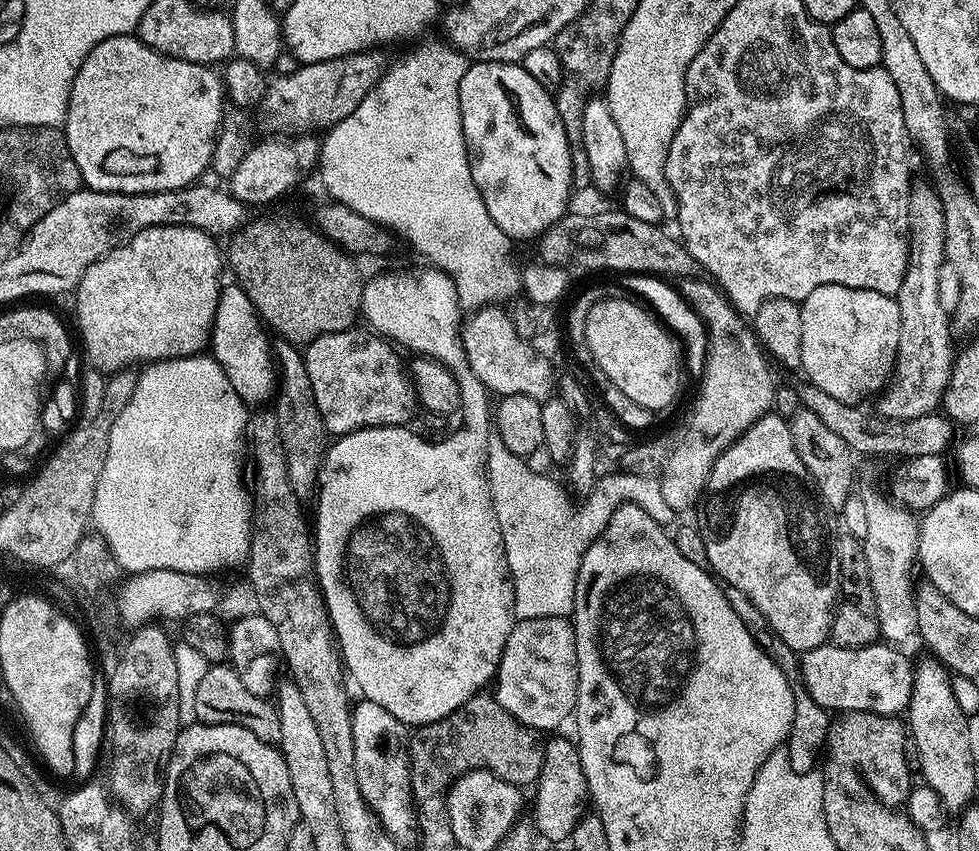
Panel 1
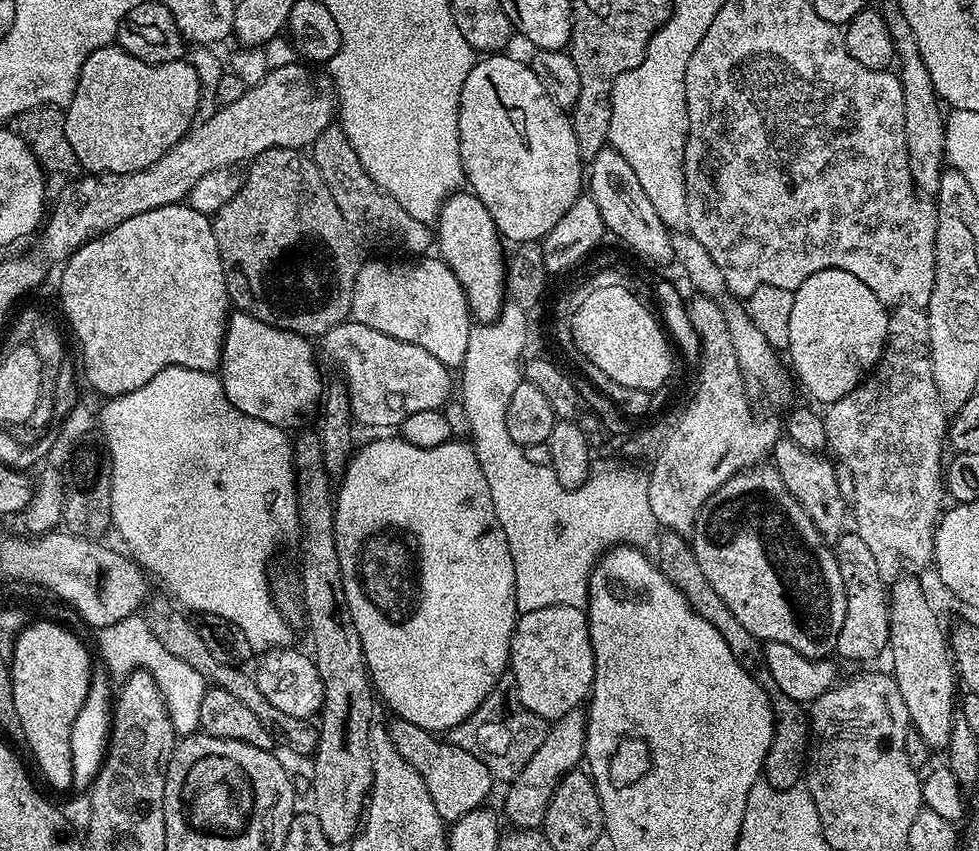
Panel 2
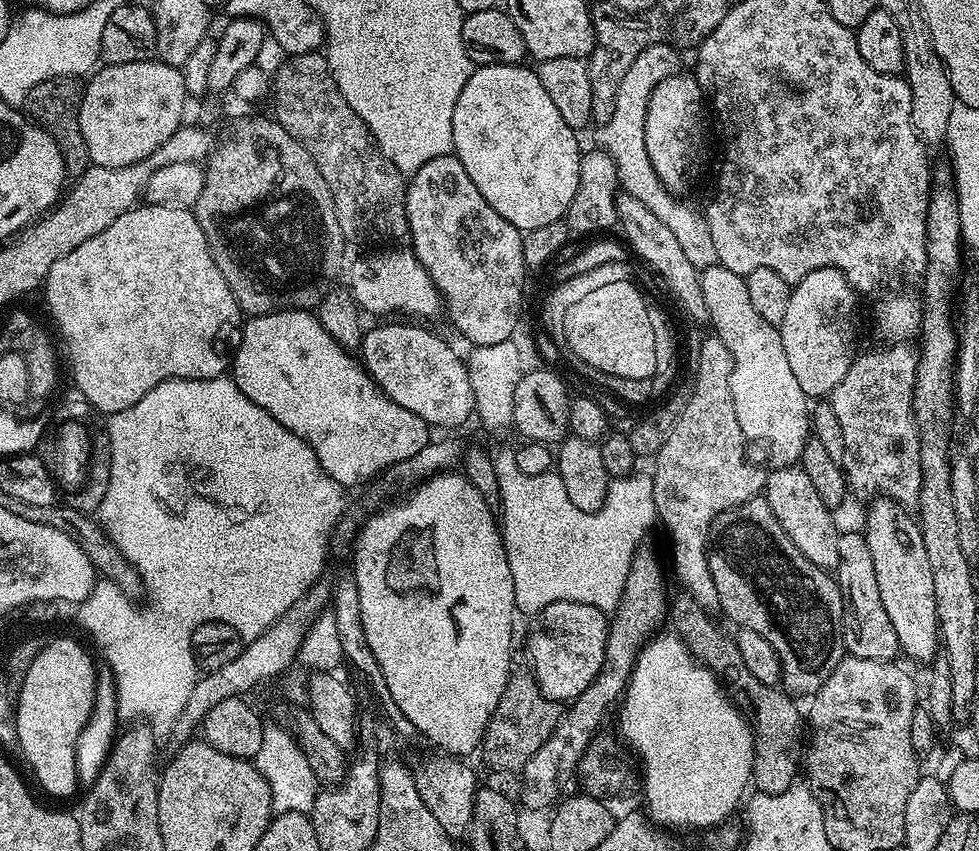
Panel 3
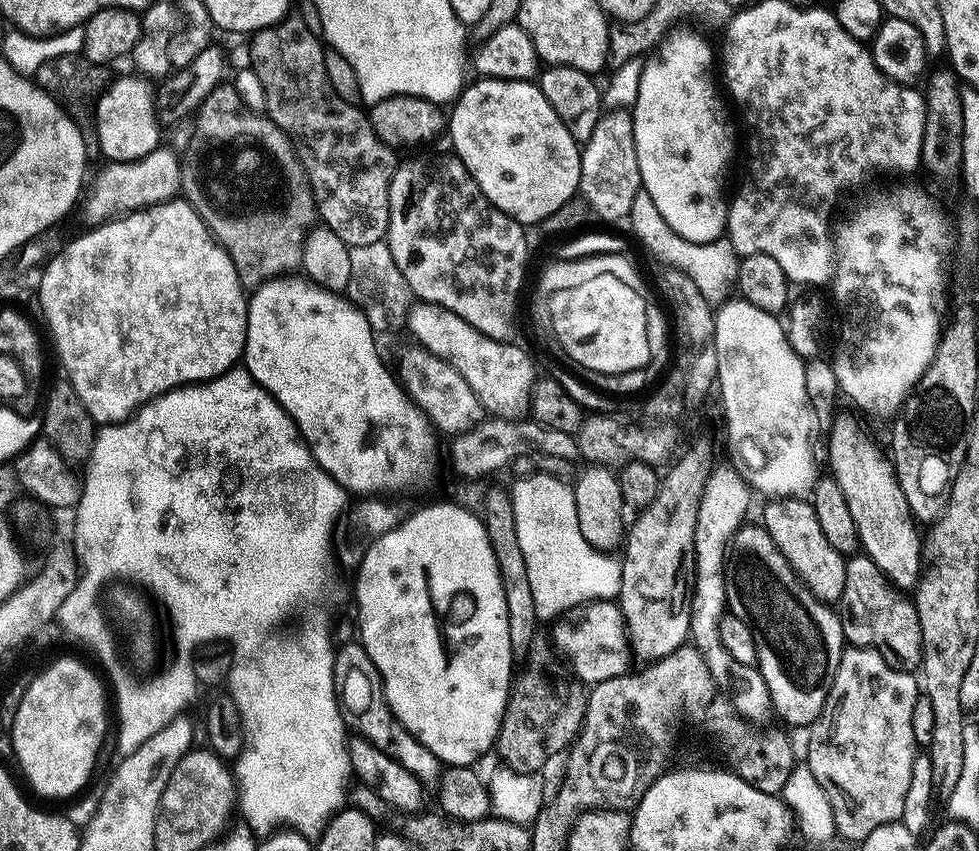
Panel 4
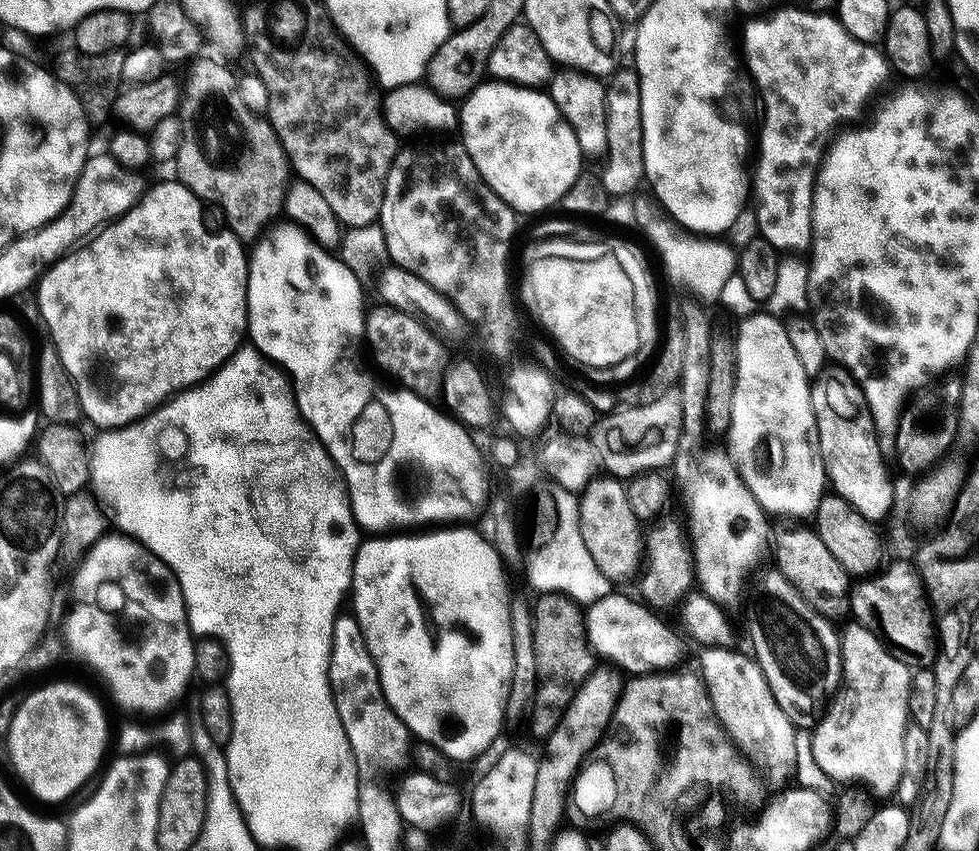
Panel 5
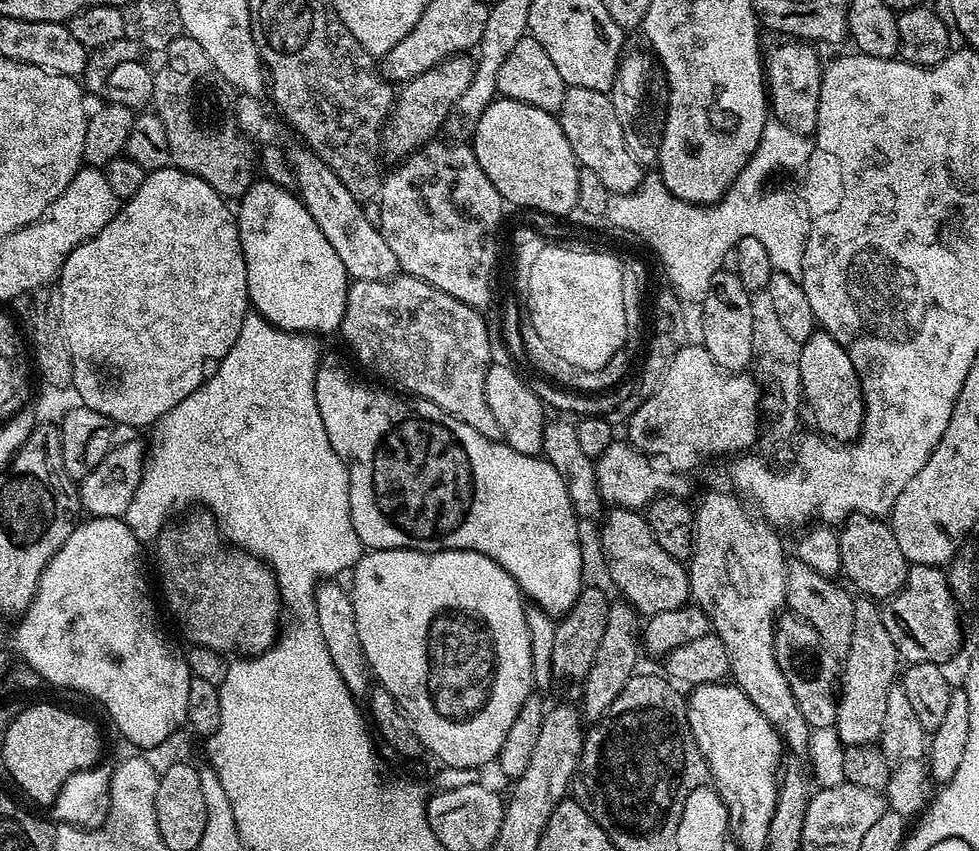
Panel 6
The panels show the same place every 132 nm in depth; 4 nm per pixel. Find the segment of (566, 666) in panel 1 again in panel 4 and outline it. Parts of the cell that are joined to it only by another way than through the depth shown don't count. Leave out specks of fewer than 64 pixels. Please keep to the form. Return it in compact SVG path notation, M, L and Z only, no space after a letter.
M591 601L579 608L571 609L563 618L557 619L555 624L556 633L552 638L568 659L568 664L572 667L572 676L581 684L600 686L603 685L600 684L603 680L612 680L620 675L623 677L629 671L630 645L624 627L624 615L613 601Z

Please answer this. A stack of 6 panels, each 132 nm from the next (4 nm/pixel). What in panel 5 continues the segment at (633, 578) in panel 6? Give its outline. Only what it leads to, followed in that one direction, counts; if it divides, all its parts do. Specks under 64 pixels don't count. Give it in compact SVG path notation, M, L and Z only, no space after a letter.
M616 478L604 479L608 480L593 479L583 489L584 496L582 492L579 497L582 542L608 581L628 580L636 571L641 571L646 556L646 536L642 531L642 521L636 517L634 510L630 510L625 485L619 484Z

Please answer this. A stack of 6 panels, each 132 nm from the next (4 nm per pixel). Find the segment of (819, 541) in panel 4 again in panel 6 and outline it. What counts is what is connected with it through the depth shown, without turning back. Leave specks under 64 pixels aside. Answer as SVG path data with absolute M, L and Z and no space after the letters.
M801 562L789 563L784 602L787 611L812 626L824 645L840 658L850 650L850 638L854 634L854 596L843 583L835 583L838 582L833 577L823 576L809 565Z

